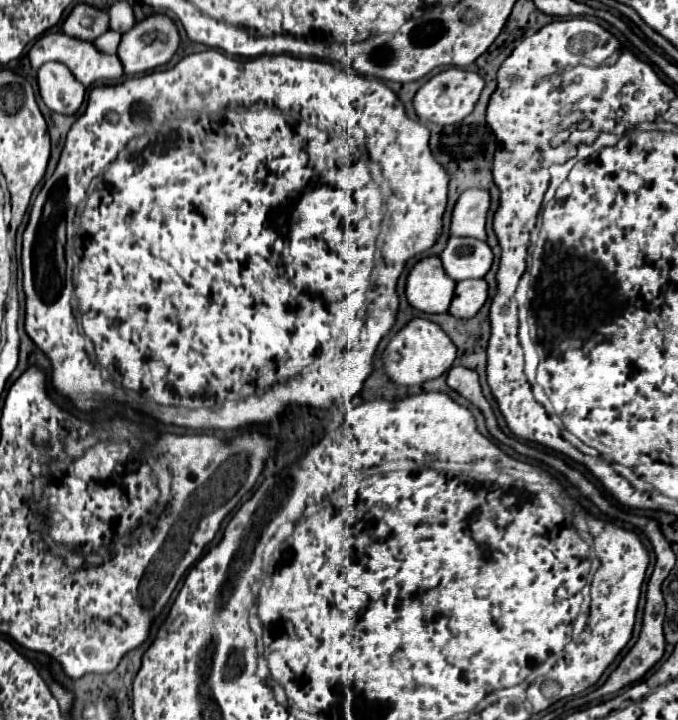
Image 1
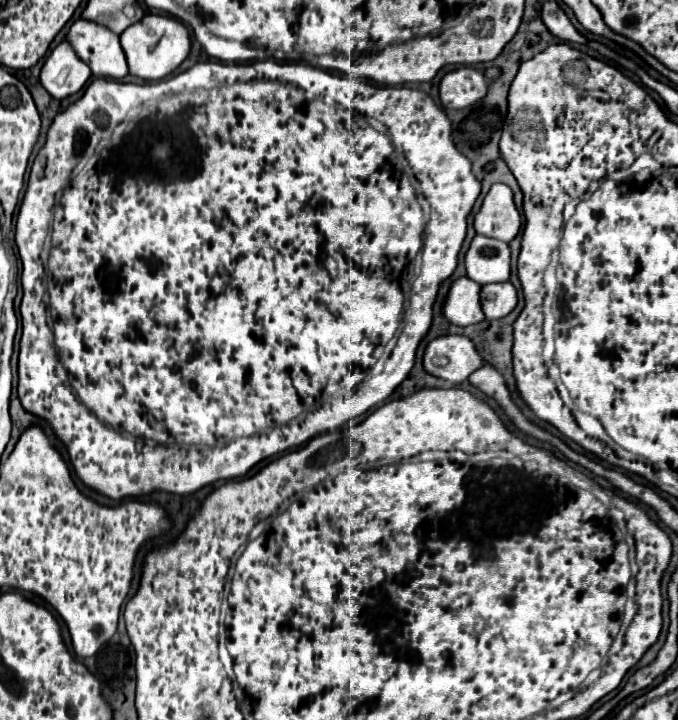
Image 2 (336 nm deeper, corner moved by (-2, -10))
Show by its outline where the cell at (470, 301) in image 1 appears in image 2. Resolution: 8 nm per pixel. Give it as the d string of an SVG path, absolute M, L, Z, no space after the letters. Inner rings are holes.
M510 282L482 286L482 312L486 320L504 318L518 304L516 288Z

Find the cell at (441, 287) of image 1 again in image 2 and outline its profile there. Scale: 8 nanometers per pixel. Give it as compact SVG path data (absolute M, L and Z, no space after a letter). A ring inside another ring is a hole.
M458 278L452 282L448 296L442 304L442 314L456 326L470 326L484 320L480 308L480 284L470 278Z

